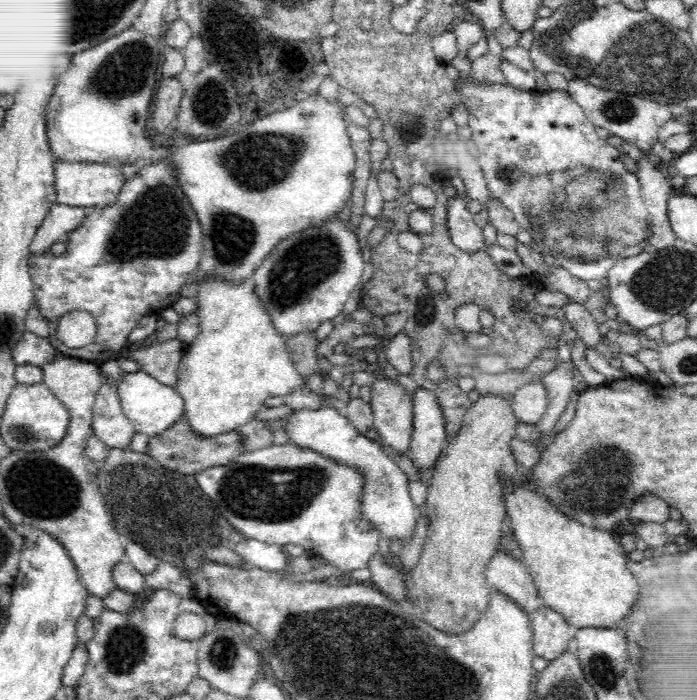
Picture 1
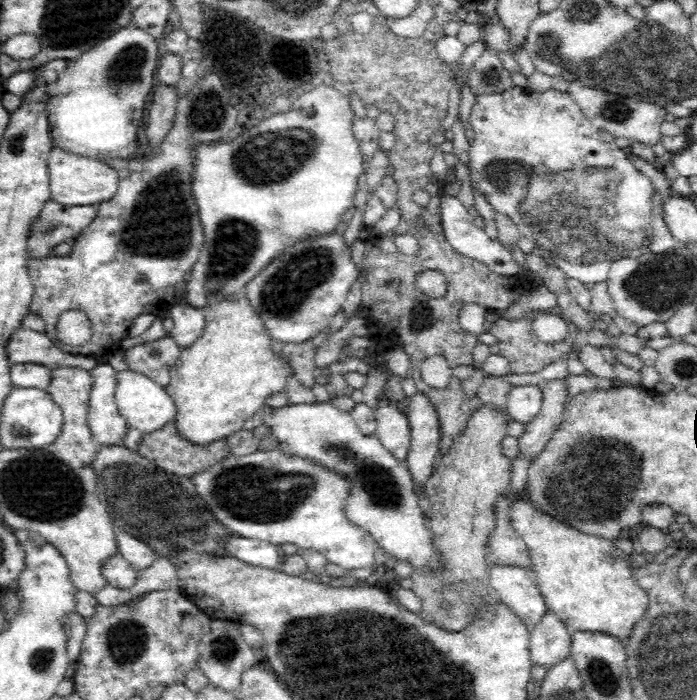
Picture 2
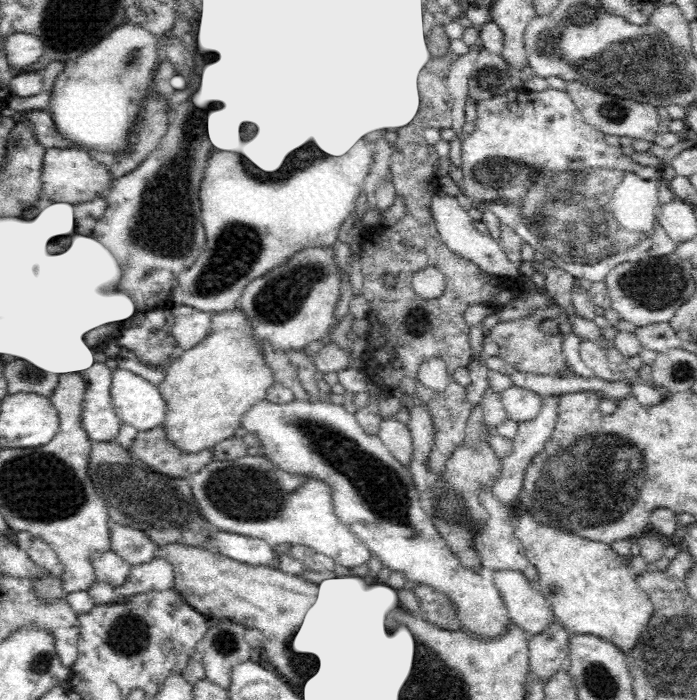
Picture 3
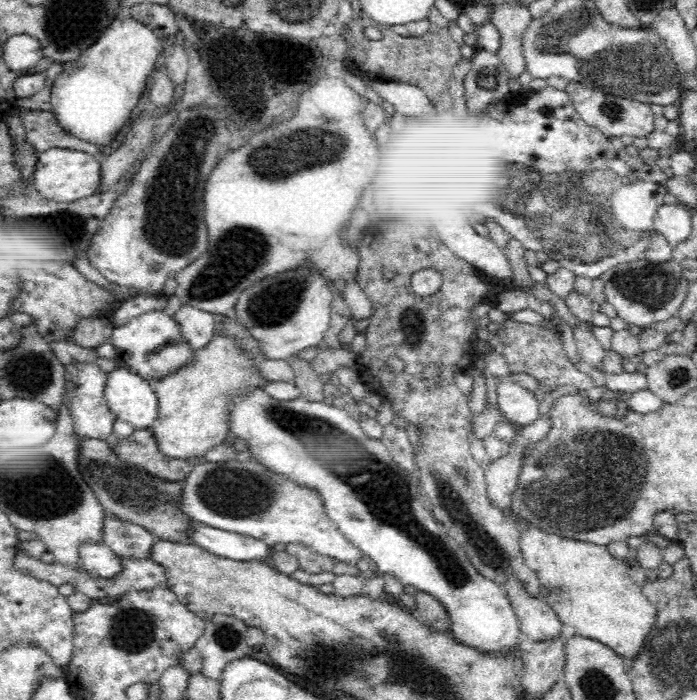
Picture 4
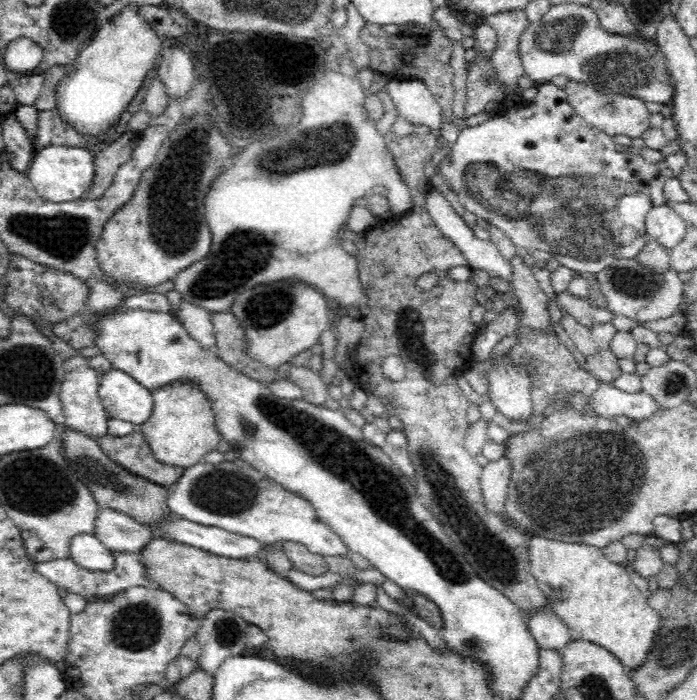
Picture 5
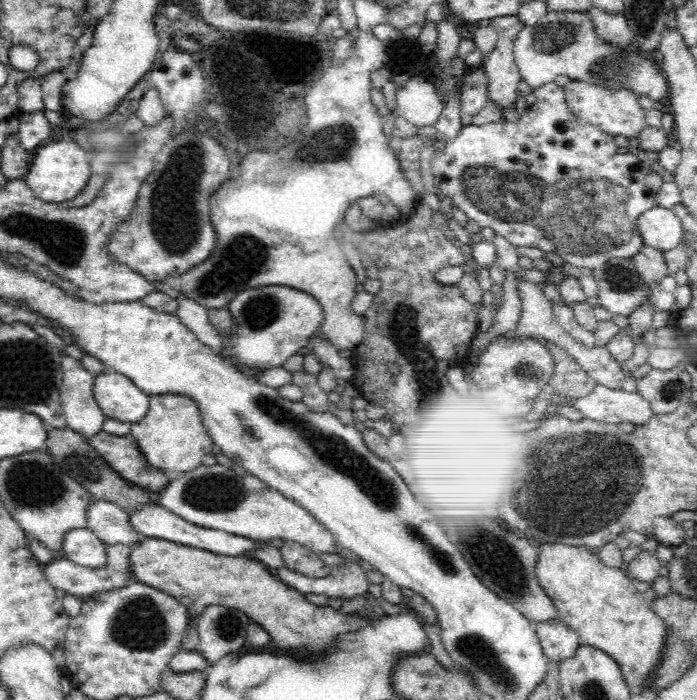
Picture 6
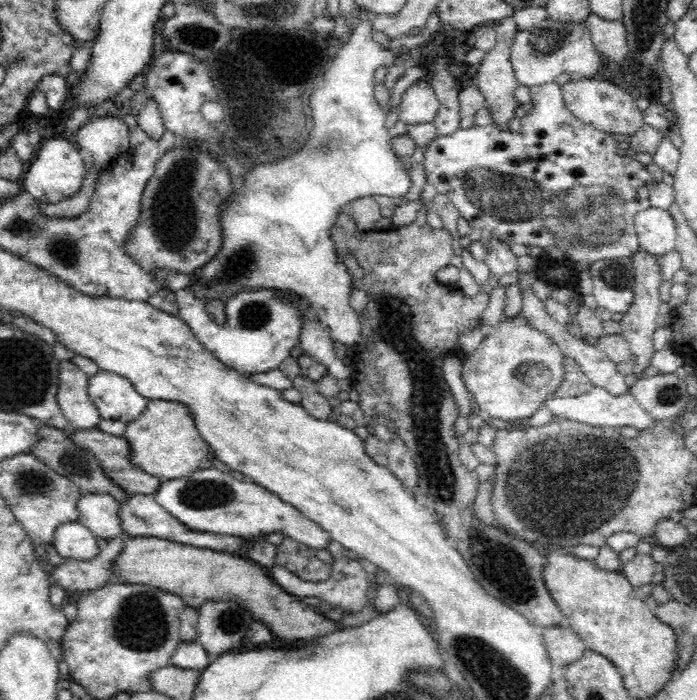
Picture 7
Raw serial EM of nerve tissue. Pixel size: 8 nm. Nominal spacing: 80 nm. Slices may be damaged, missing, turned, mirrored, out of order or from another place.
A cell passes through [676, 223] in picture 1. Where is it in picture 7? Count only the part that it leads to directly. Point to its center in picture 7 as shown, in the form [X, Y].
[656, 234]

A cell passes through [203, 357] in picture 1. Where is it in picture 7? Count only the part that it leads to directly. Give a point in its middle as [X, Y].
[163, 443]

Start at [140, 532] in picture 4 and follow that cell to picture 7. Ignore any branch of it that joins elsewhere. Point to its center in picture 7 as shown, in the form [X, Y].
[98, 512]

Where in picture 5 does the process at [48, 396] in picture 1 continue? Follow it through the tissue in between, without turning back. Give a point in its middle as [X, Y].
[7, 429]

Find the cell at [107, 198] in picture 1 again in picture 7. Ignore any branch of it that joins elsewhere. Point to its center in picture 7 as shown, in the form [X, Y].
[59, 170]

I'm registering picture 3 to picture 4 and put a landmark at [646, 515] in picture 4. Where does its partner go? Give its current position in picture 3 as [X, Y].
[646, 515]

